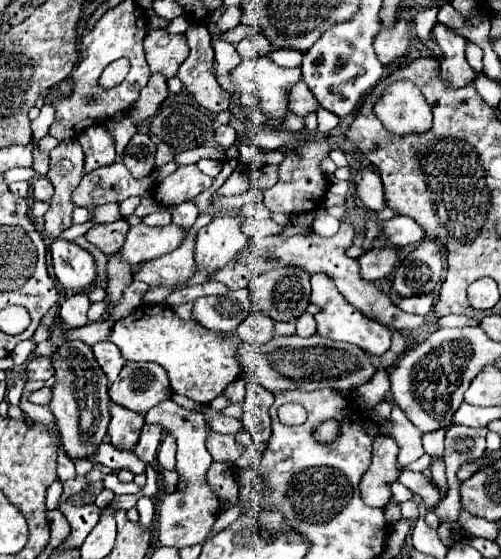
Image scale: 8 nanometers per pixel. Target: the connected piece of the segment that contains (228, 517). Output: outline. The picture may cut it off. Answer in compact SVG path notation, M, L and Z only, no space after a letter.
M236 504L236 506L232 506L230 510L226 510L224 514L220 514L218 516L218 520L216 520L216 524L212 526L212 530L210 530L210 534L208 534L208 538L212 538L212 536L216 536L218 532L222 532L224 528L228 528L234 520L236 520L236 516L240 514L240 506Z

